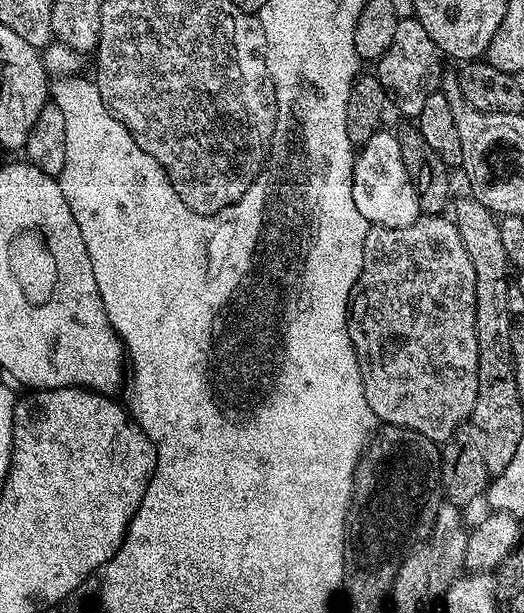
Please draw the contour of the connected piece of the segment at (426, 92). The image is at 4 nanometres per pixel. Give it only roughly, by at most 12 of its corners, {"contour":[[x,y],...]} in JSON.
{"contour":[[401,18],[374,75],[404,116],[419,117],[445,61],[414,18]]}

